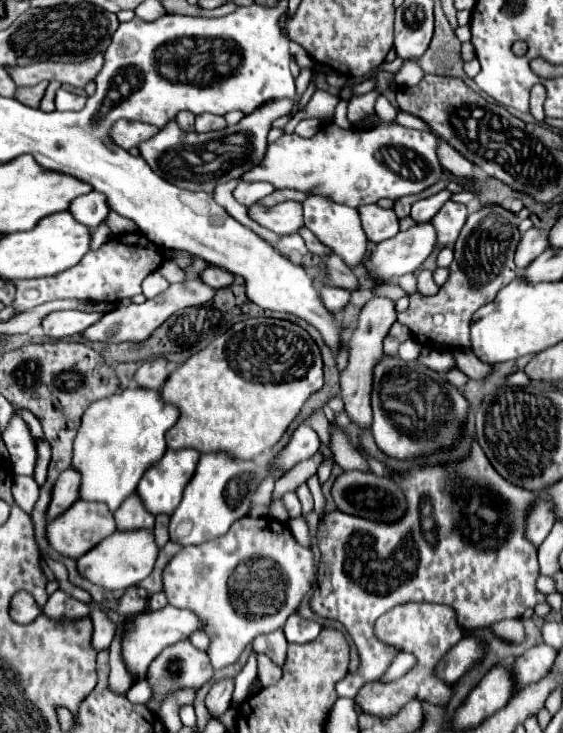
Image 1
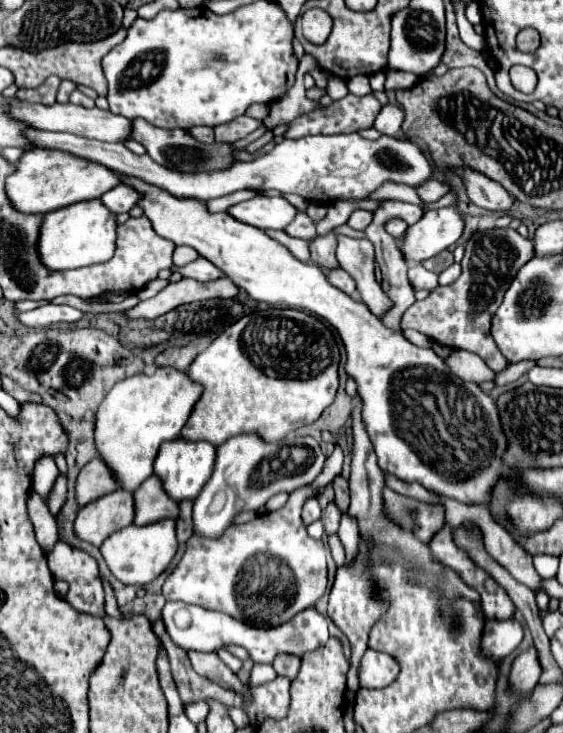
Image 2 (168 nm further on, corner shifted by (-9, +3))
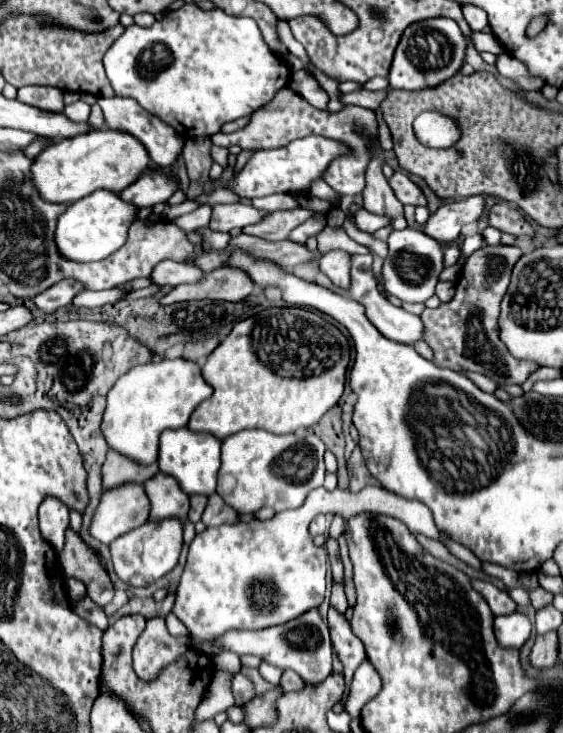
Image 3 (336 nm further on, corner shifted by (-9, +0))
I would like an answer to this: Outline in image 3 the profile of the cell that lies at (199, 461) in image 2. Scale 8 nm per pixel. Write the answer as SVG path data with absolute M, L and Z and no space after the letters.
M187 427L165 429L161 433L159 469L175 477L181 489L189 495L213 495L217 487L217 471L221 467L221 441L211 433L195 433Z

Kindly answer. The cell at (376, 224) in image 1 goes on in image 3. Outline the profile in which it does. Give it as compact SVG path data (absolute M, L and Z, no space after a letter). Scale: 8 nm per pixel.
M411 227L403 231L393 231L387 239L389 255L383 261L383 289L397 297L399 301L407 303L425 303L433 293L435 285L439 283L439 273L443 271L443 245L437 253L435 239L427 237L423 231L415 231Z

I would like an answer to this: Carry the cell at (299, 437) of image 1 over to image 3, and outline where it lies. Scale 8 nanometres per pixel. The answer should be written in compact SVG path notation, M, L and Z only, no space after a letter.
M243 429L227 439L221 447L217 492L231 507L243 513L271 507L275 511L297 509L307 493L323 485L325 445L309 433L271 435L265 429Z

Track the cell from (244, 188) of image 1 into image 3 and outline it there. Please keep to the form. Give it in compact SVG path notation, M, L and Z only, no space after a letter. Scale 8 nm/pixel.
M201 205L197 211L193 213L187 213L187 215L179 215L177 219L173 219L173 223L183 229L185 233L189 231L197 231L201 227L207 227L209 225L209 219L211 219L211 207L209 205Z

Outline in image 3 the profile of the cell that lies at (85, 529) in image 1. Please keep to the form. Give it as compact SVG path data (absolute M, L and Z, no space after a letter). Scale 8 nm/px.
M139 483L107 489L93 517L91 535L109 545L117 537L143 525L149 519L149 507L143 485Z

